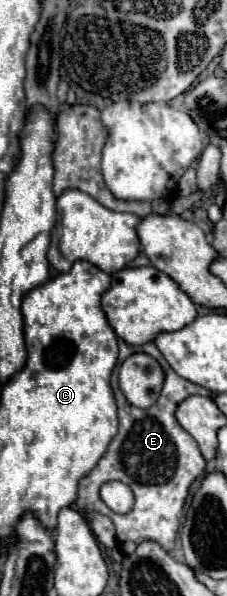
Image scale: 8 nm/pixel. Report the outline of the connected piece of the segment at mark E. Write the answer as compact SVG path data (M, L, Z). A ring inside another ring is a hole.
M118 339L118 347L120 347L120 361L124 361L132 353L140 353L140 351L158 359L158 363L162 365L164 375L166 375L166 381L164 381L164 387L160 393L160 407L152 405L148 409L138 409L138 407L130 405L126 401L126 397L122 395L122 391L118 389L118 375L116 373L112 375L112 389L116 395L118 419L120 419L118 435L112 439L106 455L98 461L98 465L90 471L90 475L80 479L76 505L84 513L94 511L94 513L102 513L102 515L110 517L116 527L118 545L120 545L120 549L124 549L126 555L132 553L136 549L136 545L146 539L154 539L166 551L170 551L176 541L176 533L180 527L178 517L180 517L184 501L188 497L188 489L190 489L192 481L204 473L204 467L206 467L206 459L202 457L196 441L192 441L192 437L178 425L174 411L176 411L178 403L184 401L186 397L190 397L192 393L210 395L210 391L200 385L190 383L188 379L178 377L172 371L172 367L164 361L164 357L160 355L160 351L156 349L154 343L132 347L124 339ZM110 479L126 483L134 493L134 499L136 499L134 507L126 515L118 515L112 511L98 511L98 503L100 503L98 489L104 481L110 481Z

